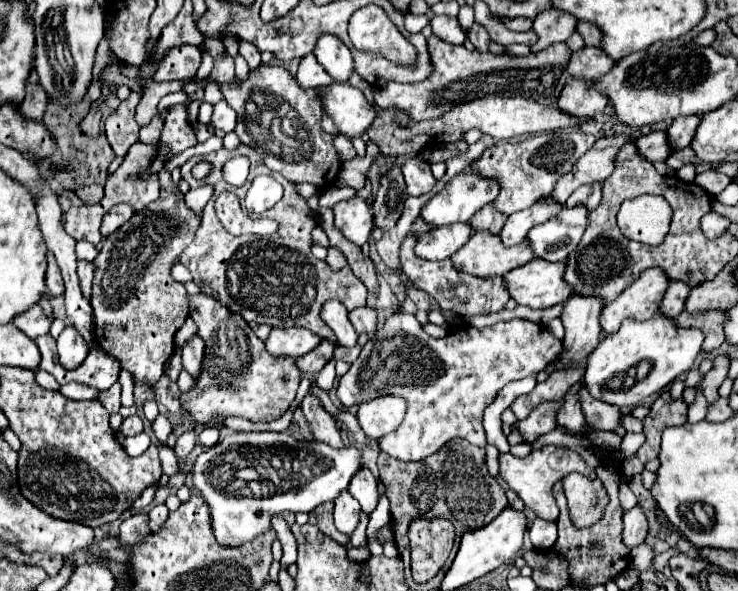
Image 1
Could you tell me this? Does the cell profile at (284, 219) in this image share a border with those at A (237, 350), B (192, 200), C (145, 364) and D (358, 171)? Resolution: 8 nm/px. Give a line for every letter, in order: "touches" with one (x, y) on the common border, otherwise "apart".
A: touches (228, 307)
B: touches (211, 194)
C: touches (191, 238)
D: apart

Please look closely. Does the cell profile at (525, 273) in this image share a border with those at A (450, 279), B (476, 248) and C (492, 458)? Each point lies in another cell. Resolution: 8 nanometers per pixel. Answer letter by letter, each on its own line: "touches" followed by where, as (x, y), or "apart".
A: touches (506, 286)
B: touches (519, 266)
C: apart

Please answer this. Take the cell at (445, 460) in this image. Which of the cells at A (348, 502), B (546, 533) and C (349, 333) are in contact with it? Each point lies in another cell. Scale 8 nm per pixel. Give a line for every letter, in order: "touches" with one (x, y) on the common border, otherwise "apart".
A: apart
B: apart
C: apart

